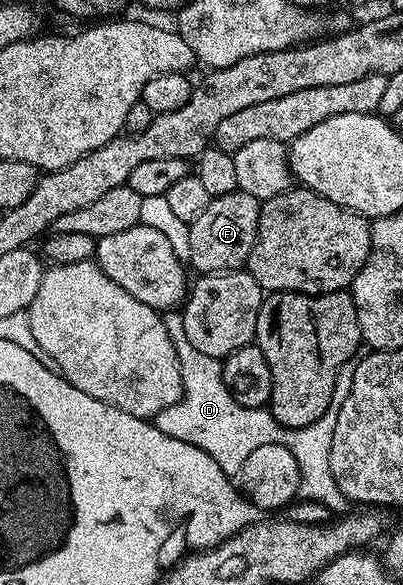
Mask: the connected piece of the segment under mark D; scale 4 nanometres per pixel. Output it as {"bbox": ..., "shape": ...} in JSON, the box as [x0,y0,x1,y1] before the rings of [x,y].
{"bbox":[154,312,354,514],"shape":[[[165,312],[163,319],[180,364],[184,393],[178,403],[166,407],[155,417],[154,424],[158,431],[166,431],[166,435],[174,439],[182,439],[198,446],[202,451],[209,453],[218,463],[218,467],[222,467],[222,471],[229,475],[239,474],[242,463],[246,463],[246,455],[250,455],[250,451],[256,450],[257,447],[266,443],[285,445],[290,455],[298,459],[299,496],[305,501],[324,504],[333,514],[347,514],[350,509],[348,497],[342,495],[338,483],[334,483],[334,475],[330,475],[330,443],[334,439],[336,410],[342,407],[342,403],[346,403],[346,395],[350,395],[348,373],[354,373],[352,365],[344,365],[344,377],[336,377],[331,407],[317,421],[301,429],[286,429],[273,419],[267,408],[242,407],[242,403],[236,401],[224,381],[223,364],[217,358],[202,355],[202,351],[195,349],[190,339],[186,339],[184,318],[179,312]]]}

